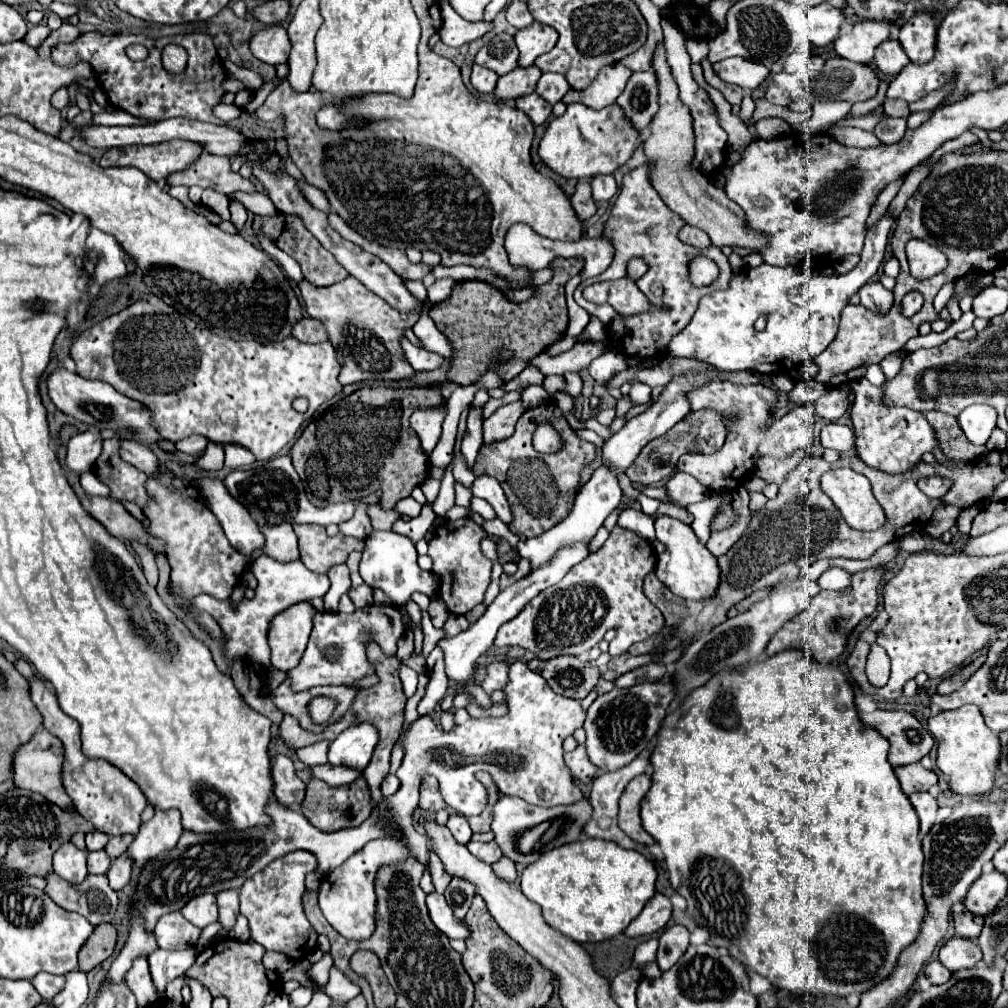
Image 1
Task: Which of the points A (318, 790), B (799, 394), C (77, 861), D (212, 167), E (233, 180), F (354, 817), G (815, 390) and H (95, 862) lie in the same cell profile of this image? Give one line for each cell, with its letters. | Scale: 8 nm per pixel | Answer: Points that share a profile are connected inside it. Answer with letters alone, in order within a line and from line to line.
A F
B G
C
D E
H

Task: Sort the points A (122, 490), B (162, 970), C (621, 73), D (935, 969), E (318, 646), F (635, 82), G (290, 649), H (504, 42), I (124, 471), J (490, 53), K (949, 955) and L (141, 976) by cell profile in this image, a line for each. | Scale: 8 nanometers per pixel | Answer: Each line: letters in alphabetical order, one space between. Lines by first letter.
A I
B
C
D
E
F
G
H J
K
L

